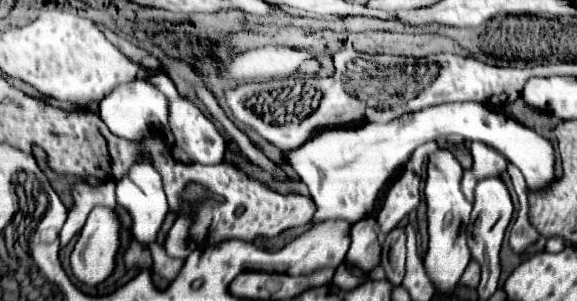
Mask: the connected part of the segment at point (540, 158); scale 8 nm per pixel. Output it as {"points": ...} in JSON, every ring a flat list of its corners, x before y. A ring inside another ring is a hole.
{"points":[[483,102,439,104,415,114,405,114,389,124,371,122,349,132,349,142,345,142,343,130,323,130,317,142,313,140,313,144,309,142,309,146,305,144,291,152,283,152,287,164,307,184,309,194,317,202,317,214,313,216,313,222,341,218,349,224,355,224,357,220,365,218,373,210,379,190,385,186,391,174,411,158,415,148,447,136,461,136,467,142,479,140,499,150,511,164,515,164,523,172,531,192,547,190,557,178,553,144,547,138,541,138,531,128]]}

